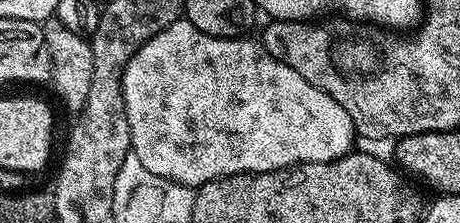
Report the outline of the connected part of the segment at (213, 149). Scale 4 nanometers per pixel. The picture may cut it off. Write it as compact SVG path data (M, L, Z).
M181 19L164 27L159 34L152 35L132 54L122 73L124 107L127 109L128 126L131 127L130 148L136 155L136 159L140 159L140 163L144 163L144 167L148 167L148 171L152 171L152 175L175 181L178 185L197 187L221 177L231 177L237 173L271 173L277 169L289 169L291 165L335 161L345 157L355 148L356 130L348 111L344 111L344 107L340 107L340 103L336 103L336 99L332 99L332 95L328 95L324 91L320 91L320 87L308 83L297 71L292 71L292 67L288 67L288 63L280 63L280 59L276 59L266 49L263 49L257 40L249 41L250 39L246 35L213 37L200 31L200 27L196 27L191 21Z

